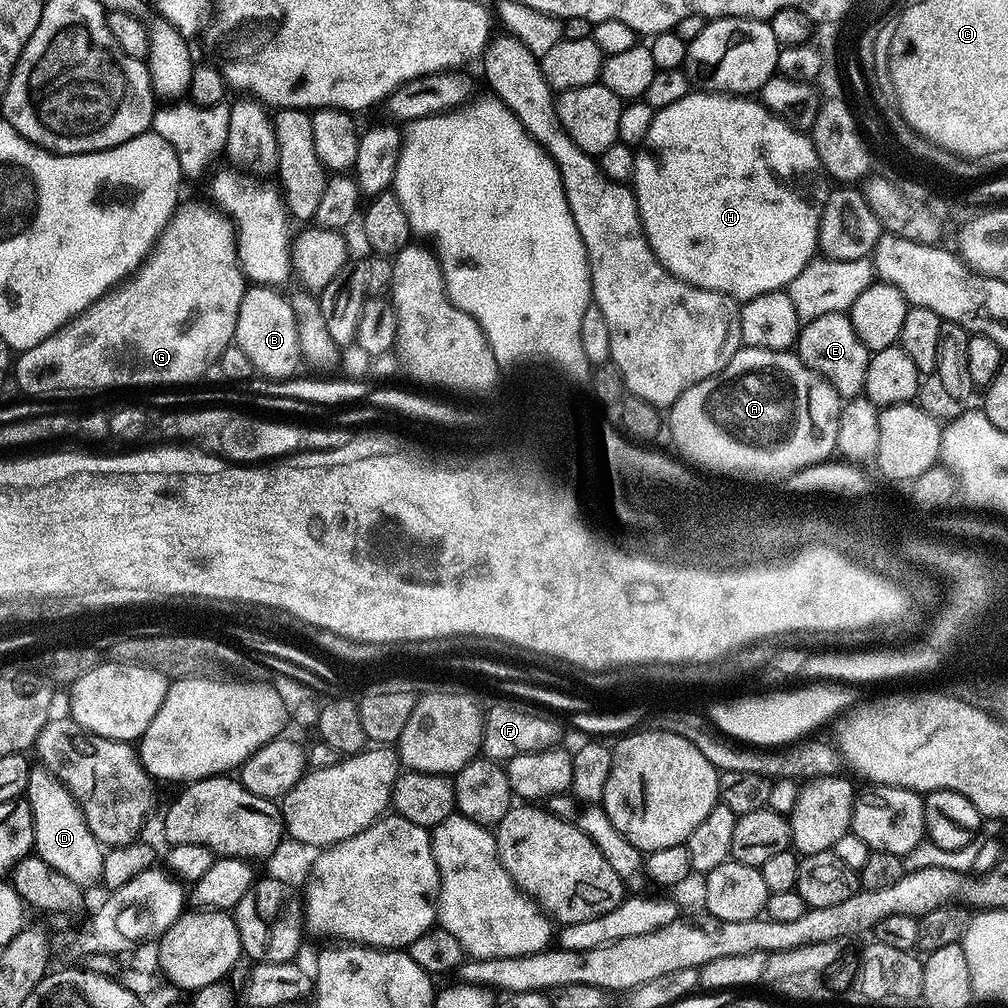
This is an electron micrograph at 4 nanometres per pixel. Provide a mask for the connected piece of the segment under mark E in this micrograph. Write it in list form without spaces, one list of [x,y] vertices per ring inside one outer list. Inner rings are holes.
[[[835,312],[822,314],[822,318],[807,321],[800,329],[794,345],[795,351],[808,367],[823,376],[842,398],[859,396],[864,391],[869,350],[854,330],[851,315]]]

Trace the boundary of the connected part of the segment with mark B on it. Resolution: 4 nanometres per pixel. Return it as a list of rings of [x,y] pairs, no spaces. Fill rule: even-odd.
[[[252,286],[238,306],[235,343],[250,357],[253,369],[270,380],[287,380],[297,375],[296,367],[302,361],[300,335],[292,301],[287,295],[279,296],[272,286]]]

